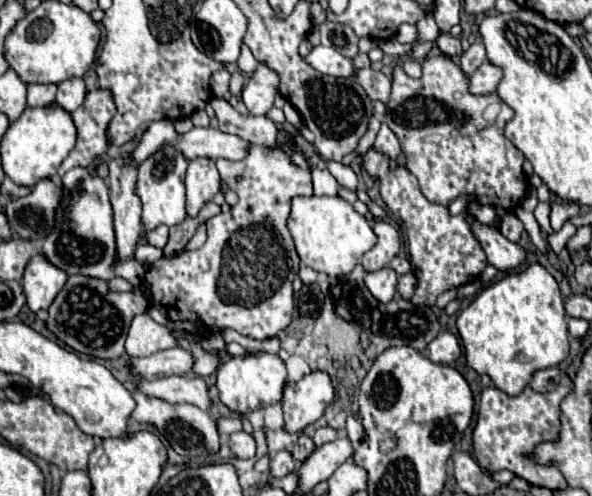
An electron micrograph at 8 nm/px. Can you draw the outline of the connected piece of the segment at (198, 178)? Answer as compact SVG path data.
M197 158L189 162L185 174L185 188L187 188L187 216L195 218L197 212L207 202L211 202L221 188L221 178L215 162L209 158Z

